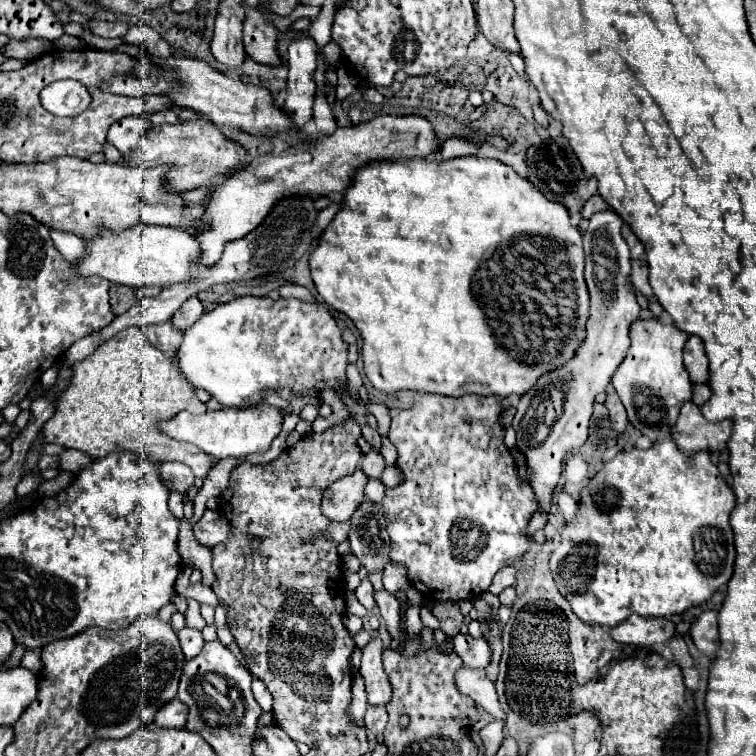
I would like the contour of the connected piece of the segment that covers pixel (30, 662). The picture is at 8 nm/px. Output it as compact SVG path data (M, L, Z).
M26 651L20 665L24 668L27 668L28 670L31 670L31 672L33 672L34 674L35 672L38 673L43 669L40 654L37 651Z

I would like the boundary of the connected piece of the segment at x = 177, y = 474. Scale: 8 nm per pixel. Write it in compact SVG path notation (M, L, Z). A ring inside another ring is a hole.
M163 462L161 476L163 476L163 482L167 482L171 490L177 490L181 494L187 494L189 486L195 480L195 474L191 472L191 468L187 468L185 464L179 464L179 462Z

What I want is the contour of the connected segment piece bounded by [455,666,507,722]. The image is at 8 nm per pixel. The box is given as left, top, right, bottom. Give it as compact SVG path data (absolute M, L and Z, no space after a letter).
M463 666L463 672L457 674L455 682L459 684L459 690L463 690L463 694L473 698L475 704L481 706L495 720L501 720L501 722L507 720L503 708L499 706L499 696L495 692L495 684L485 678L485 672L475 672L475 670Z

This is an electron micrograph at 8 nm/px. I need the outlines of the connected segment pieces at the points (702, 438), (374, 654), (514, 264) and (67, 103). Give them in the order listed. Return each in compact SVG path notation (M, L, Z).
M687 402L681 408L679 420L673 428L673 438L681 452L687 456L695 456L697 452L723 452L727 448L727 442L733 434L731 420L723 420L717 424L711 424L703 418L701 410Z
M373 638L365 648L363 648L363 658L361 658L361 676L365 680L365 690L367 690L367 702L375 706L385 706L391 700L391 684L387 680L387 674L383 672L381 664L381 638Z
M463 156L447 162L407 158L375 162L355 174L351 188L345 194L343 206L325 228L317 250L311 254L309 266L311 278L323 300L331 308L345 312L361 332L365 376L379 392L393 394L401 390L417 390L455 398L473 392L481 396L507 398L511 394L527 394L535 386L539 376L553 372L555 368L563 366L563 362L569 362L579 346L585 342L585 324L589 320L589 292L583 276L585 252L581 238L583 236L579 228L571 224L569 212L563 204L547 200L527 178L521 178L511 166L503 164L501 160L481 156Z
M57 80L40 92L41 104L55 116L77 116L91 104L87 88L77 80Z

